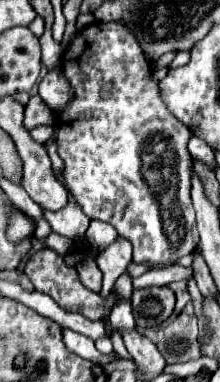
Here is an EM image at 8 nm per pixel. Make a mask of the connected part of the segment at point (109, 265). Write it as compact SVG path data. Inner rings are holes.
M119 236L119 240L115 240L115 244L111 244L111 248L105 248L103 252L97 254L95 258L99 270L103 272L103 288L101 294L106 298L111 292L113 284L117 282L117 278L125 272L127 264L131 262L131 242L123 240L123 236Z

